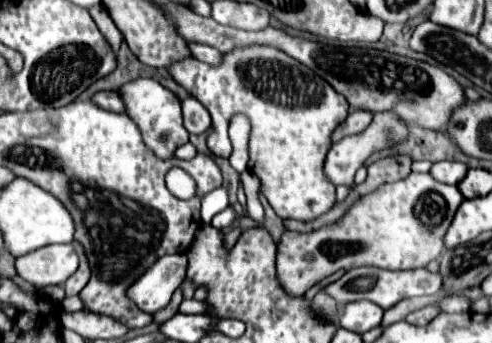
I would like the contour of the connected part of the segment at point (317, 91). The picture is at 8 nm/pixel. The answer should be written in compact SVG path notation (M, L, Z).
M249 44L241 48L233 48L231 52L221 56L221 64L211 66L197 58L185 58L181 62L169 64L167 72L181 84L193 98L197 98L213 118L213 132L207 136L207 146L215 156L229 158L233 152L227 128L229 120L235 114L245 114L251 122L249 136L249 170L261 180L261 194L269 200L275 214L283 220L303 220L309 222L325 212L329 212L335 204L335 186L323 174L325 154L331 148L333 130L347 118L349 104L341 94L337 94L321 76L309 70L305 64L287 56L283 50L275 46Z

